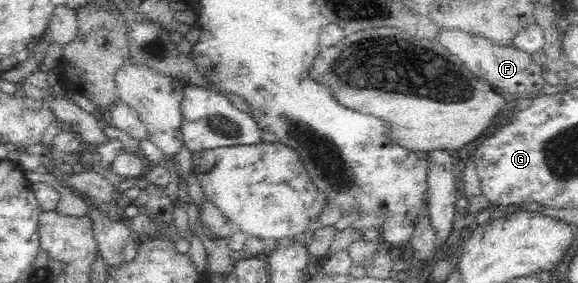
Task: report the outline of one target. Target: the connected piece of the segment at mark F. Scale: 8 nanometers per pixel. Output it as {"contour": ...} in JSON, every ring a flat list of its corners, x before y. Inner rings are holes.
{"contour":[[440,28,437,41,454,54,468,67,474,75,485,78,486,83,495,89,510,94,526,97,538,94,546,84,542,72,544,68,532,61,532,55,518,50,515,46,496,45,487,38,474,36,464,31]]}

